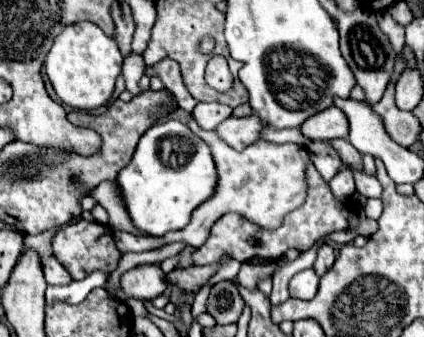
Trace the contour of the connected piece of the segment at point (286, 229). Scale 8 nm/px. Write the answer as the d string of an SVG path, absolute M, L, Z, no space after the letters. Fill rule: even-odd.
M311 162L307 164L305 178L307 178L307 198L305 198L305 202L297 210L289 212L283 218L279 228L265 230L265 228L249 222L241 214L225 214L221 220L217 220L217 224L213 224L209 240L193 254L195 264L199 264L199 266L215 264L223 256L229 256L229 258L239 260L239 262L249 262L253 258L279 260L291 248L309 250L317 238L327 236L331 232L347 230L349 228L349 216L351 216L351 212L357 210L357 204L353 200L347 200L347 202L337 200L333 196L331 188L329 188L329 184L321 178L321 174L315 170L315 166Z

